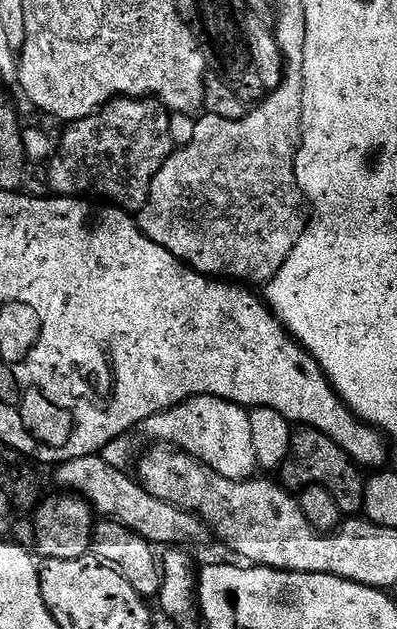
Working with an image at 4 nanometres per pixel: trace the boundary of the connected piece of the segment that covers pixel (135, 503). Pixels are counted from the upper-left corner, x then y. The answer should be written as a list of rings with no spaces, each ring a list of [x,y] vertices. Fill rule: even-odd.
[[[100,455],[78,457],[69,463],[59,464],[55,471],[56,483],[60,486],[57,488],[87,499],[97,516],[126,525],[126,529],[138,533],[138,537],[147,543],[164,549],[184,549],[189,546],[187,543],[200,543],[204,538],[209,538],[208,528],[197,515],[178,509],[166,501],[158,501],[158,497],[146,493],[146,489],[133,476],[131,479],[127,470],[110,465]]]

